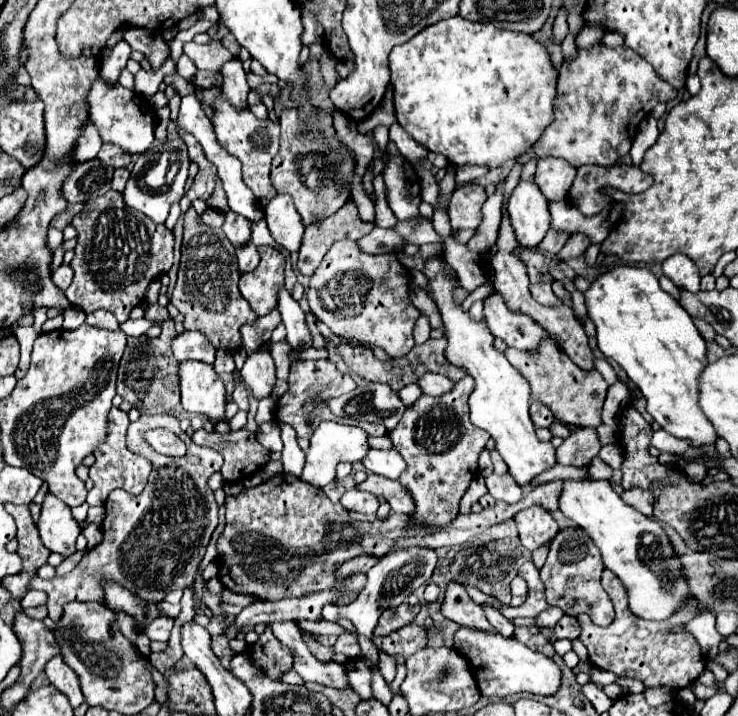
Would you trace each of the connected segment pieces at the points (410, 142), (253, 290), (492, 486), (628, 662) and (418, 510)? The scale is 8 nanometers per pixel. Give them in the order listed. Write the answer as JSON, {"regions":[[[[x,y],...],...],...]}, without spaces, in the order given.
{"regions":[[[[397,122],[391,126],[389,138],[397,144],[399,152],[401,152],[407,160],[411,160],[411,162],[415,162],[415,160],[427,156],[427,148],[423,148],[421,144],[417,144],[417,142],[415,142],[415,140],[413,140]]],[[[259,246],[259,264],[239,278],[239,290],[255,314],[265,316],[277,308],[277,294],[285,286],[285,256],[273,246]]],[[[491,474],[489,478],[485,478],[489,494],[497,500],[503,500],[507,504],[517,504],[521,500],[521,486],[517,482],[513,482],[511,476],[497,476]]],[[[605,570],[603,584],[615,606],[615,620],[607,628],[601,628],[601,626],[595,626],[589,620],[589,616],[585,616],[585,614],[577,616],[579,626],[581,626],[579,640],[587,646],[591,664],[595,664],[603,670],[611,670],[623,678],[637,678],[645,684],[645,688],[651,688],[651,686],[683,688],[705,672],[707,658],[703,656],[695,636],[685,630],[673,632],[673,626],[683,624],[683,622],[687,624],[691,618],[697,616],[695,602],[689,602],[687,606],[679,608],[673,614],[673,618],[667,618],[663,622],[643,620],[643,618],[635,618],[635,614],[629,610],[627,588],[617,578],[617,574],[613,574],[611,570]]],[[[465,376],[457,382],[455,390],[439,398],[419,398],[407,408],[403,422],[389,432],[395,450],[399,450],[407,462],[407,472],[401,474],[399,482],[407,488],[415,504],[415,512],[409,514],[409,524],[405,530],[417,526],[447,526],[459,514],[459,500],[465,494],[471,478],[477,474],[477,456],[491,438],[469,420],[467,398],[473,386],[475,380]]]]}

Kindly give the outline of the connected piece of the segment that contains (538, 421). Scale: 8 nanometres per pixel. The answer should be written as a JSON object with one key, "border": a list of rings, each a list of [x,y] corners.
{"border":[[[533,402],[531,404],[531,420],[537,428],[549,428],[555,418],[547,406],[543,406],[541,402]]]}

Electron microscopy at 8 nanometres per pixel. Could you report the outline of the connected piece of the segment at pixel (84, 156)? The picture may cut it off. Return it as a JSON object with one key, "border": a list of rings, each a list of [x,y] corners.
{"border":[[[87,122],[87,130],[83,134],[83,138],[79,140],[79,146],[75,148],[75,162],[87,162],[87,160],[93,160],[97,156],[101,148],[101,142],[99,142],[99,134],[95,134],[95,128],[91,126],[91,122]]]}

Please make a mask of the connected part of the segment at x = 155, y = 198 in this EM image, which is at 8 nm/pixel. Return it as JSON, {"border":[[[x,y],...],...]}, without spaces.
{"border":[[[177,136],[175,140],[167,142],[167,148],[179,152],[181,168],[179,168],[179,172],[175,176],[175,182],[165,192],[157,192],[157,190],[151,190],[147,186],[141,186],[141,178],[143,178],[143,172],[145,172],[145,164],[143,164],[145,160],[137,160],[135,170],[131,172],[131,178],[129,178],[129,182],[127,182],[125,190],[123,190],[123,198],[125,198],[127,206],[143,212],[145,216],[149,216],[157,224],[163,224],[167,214],[169,214],[171,204],[179,202],[185,196],[185,182],[187,182],[187,176],[189,176],[187,174],[189,156],[187,156],[185,142]]]}

